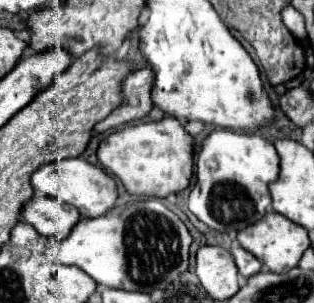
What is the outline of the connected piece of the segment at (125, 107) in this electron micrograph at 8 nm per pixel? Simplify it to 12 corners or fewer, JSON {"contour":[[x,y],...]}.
{"contour":[[151,68],[121,84],[123,104],[93,132],[145,118],[153,108]]}

